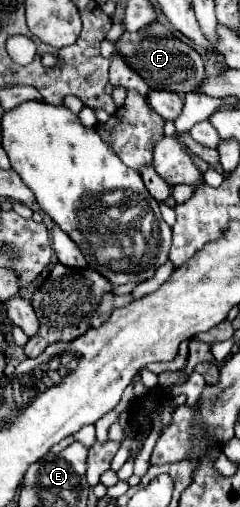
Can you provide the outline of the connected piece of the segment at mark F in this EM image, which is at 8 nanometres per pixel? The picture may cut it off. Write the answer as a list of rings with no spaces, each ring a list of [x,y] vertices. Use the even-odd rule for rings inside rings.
[[[154,23],[150,27],[144,27],[136,33],[124,33],[120,41],[116,41],[116,49],[128,59],[128,65],[136,69],[150,87],[176,91],[176,93],[188,93],[196,91],[200,83],[206,77],[204,61],[196,49],[180,41],[176,35],[172,35],[162,23]]]

